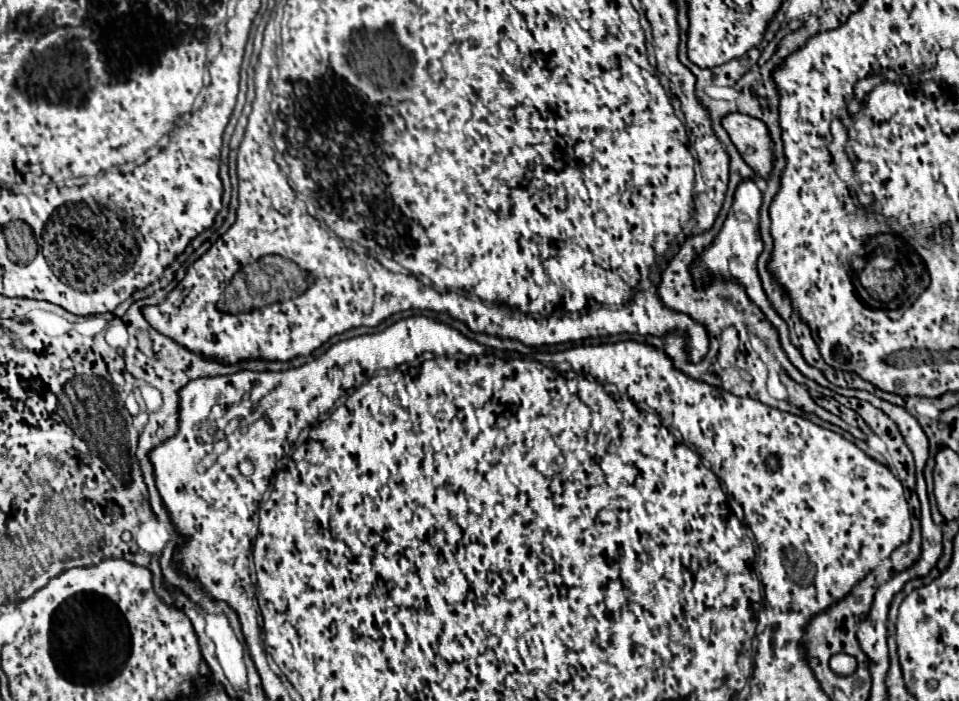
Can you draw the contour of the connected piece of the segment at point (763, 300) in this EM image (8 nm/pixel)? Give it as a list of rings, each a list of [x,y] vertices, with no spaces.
[[[744,178],[736,192],[734,192],[734,202],[732,202],[732,208],[728,212],[728,218],[724,220],[724,226],[722,230],[716,234],[716,238],[712,240],[712,244],[708,248],[704,248],[692,262],[690,266],[690,274],[694,278],[694,284],[698,288],[706,288],[710,286],[714,280],[736,280],[738,284],[744,286],[748,298],[760,308],[760,312],[766,316],[766,320],[778,330],[778,338],[780,338],[780,346],[782,350],[786,352],[788,360],[810,380],[816,382],[816,368],[808,366],[800,354],[800,350],[796,350],[792,344],[790,344],[790,338],[788,338],[788,326],[786,322],[772,310],[762,286],[760,286],[760,278],[756,274],[756,258],[758,254],[762,252],[762,242],[760,242],[760,234],[756,234],[756,226],[758,226],[758,210],[760,210],[760,204],[762,204],[762,192],[758,190],[756,182],[752,178]]]

